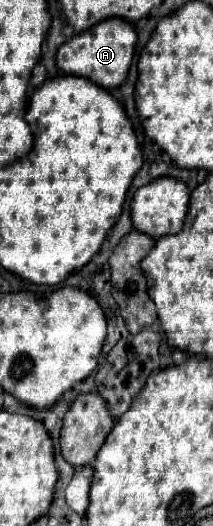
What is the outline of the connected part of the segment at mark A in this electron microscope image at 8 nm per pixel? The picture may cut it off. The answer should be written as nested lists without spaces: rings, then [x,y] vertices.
[[[108,18],[108,20],[102,20],[100,24],[92,26],[88,32],[74,34],[68,42],[64,42],[58,48],[56,64],[66,74],[84,76],[108,90],[114,90],[126,80],[126,76],[130,72],[136,42],[138,42],[138,34],[136,34],[136,28],[132,22],[120,20],[120,18]]]

